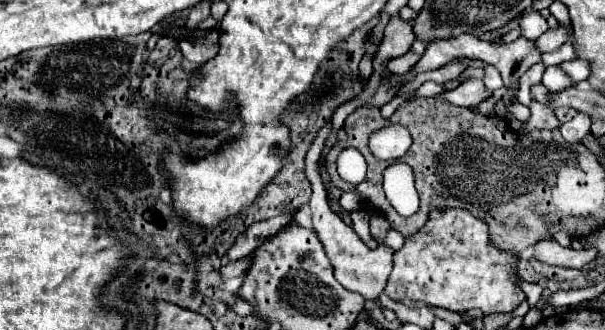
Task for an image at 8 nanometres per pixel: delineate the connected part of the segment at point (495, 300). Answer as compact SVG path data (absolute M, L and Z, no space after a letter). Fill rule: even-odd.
M462 208L432 210L428 224L408 236L404 246L394 252L394 268L384 292L392 300L410 298L454 312L512 312L526 298L510 278L512 268L516 268L516 258L490 246L484 222Z

